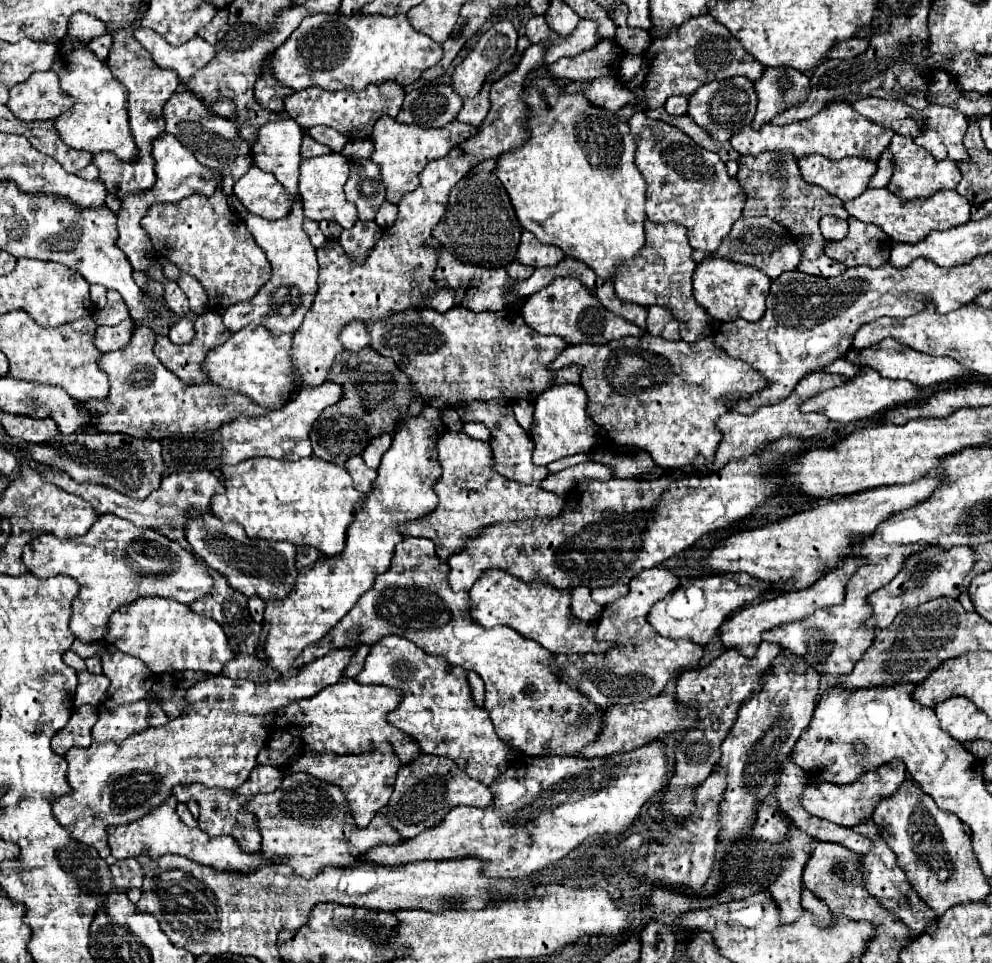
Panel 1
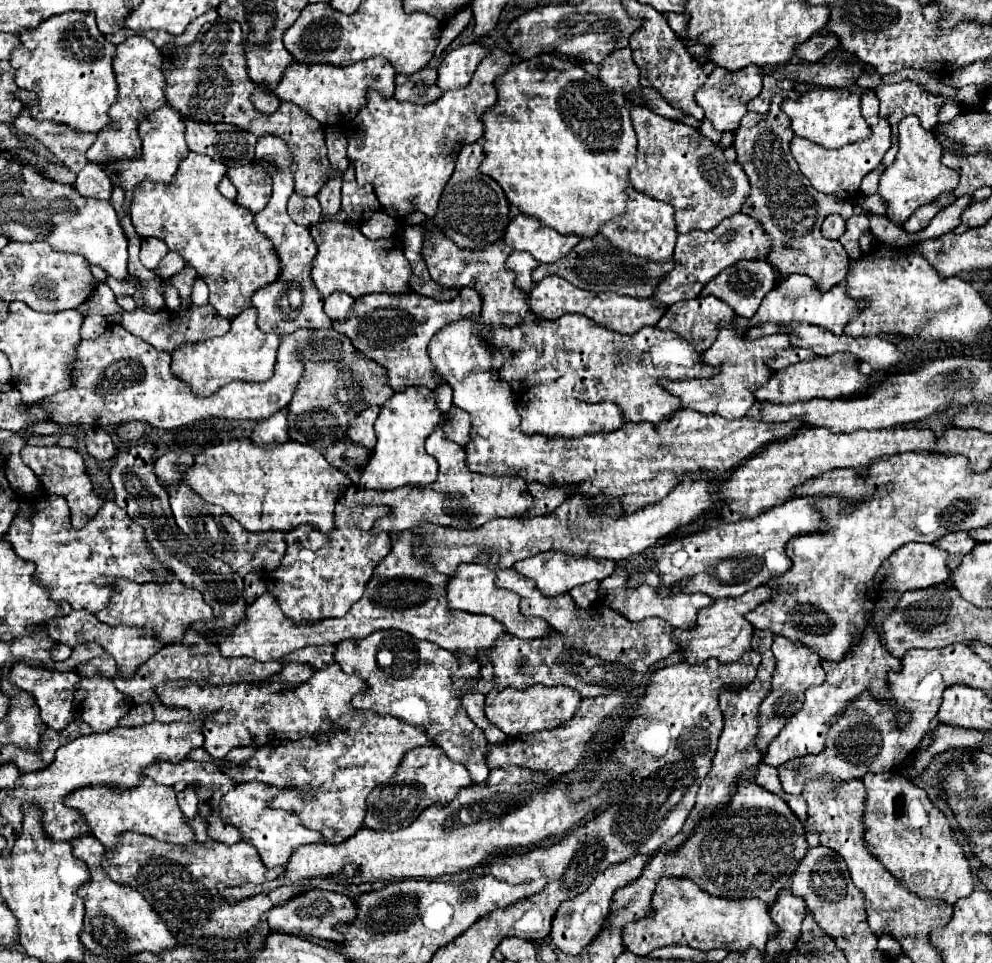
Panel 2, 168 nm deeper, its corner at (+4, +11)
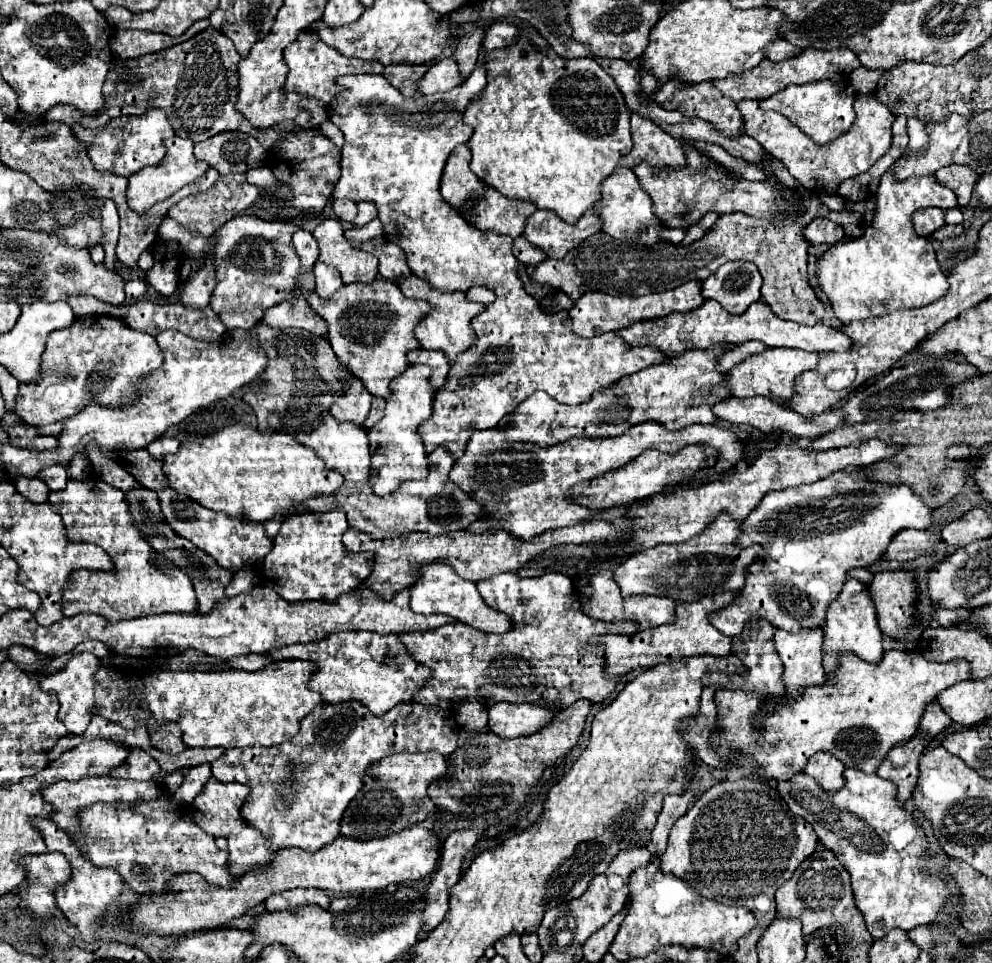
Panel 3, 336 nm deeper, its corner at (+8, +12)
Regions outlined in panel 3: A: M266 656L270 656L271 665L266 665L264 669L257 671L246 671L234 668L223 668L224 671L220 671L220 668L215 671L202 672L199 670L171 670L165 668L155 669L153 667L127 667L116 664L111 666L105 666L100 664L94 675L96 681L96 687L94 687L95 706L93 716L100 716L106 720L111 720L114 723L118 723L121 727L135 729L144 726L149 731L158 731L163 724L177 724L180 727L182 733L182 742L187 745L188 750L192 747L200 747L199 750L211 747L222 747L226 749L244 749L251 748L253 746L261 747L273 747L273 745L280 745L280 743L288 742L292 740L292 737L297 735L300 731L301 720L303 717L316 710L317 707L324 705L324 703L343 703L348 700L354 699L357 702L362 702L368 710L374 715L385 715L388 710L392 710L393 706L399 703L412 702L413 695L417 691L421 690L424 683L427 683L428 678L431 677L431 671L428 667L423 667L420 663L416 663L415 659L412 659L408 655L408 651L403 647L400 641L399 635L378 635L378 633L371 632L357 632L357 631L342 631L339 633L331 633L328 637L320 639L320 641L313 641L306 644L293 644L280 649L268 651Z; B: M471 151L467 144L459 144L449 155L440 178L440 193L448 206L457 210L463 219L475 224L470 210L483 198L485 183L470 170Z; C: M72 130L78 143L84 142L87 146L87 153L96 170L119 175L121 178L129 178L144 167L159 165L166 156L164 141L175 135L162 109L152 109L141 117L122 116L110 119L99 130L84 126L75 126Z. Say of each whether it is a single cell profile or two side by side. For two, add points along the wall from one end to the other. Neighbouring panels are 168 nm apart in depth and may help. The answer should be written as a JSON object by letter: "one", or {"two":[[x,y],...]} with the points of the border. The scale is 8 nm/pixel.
{"A":{"two":[[271,662],[282,659],[310,661],[316,667],[306,684],[315,690],[324,702]]},"B":"one","C":"one"}

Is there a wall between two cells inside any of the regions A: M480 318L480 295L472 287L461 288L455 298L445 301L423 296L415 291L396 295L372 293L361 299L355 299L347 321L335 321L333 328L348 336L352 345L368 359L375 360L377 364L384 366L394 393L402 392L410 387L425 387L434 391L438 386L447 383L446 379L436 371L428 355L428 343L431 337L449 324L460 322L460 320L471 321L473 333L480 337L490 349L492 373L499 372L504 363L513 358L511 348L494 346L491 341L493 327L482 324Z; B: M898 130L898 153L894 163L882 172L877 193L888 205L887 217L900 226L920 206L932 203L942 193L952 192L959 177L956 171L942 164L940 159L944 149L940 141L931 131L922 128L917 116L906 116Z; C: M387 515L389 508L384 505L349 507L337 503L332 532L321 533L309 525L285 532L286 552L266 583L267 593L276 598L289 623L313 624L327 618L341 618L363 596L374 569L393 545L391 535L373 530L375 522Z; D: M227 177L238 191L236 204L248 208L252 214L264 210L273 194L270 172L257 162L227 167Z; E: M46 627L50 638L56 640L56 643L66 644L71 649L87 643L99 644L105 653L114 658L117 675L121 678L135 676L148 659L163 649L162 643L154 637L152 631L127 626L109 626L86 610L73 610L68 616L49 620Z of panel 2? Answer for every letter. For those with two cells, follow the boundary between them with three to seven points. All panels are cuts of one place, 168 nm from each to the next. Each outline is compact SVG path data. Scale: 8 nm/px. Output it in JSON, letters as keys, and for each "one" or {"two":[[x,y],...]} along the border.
{"A":"one","B":"one","C":"one","D":"one","E":"one"}

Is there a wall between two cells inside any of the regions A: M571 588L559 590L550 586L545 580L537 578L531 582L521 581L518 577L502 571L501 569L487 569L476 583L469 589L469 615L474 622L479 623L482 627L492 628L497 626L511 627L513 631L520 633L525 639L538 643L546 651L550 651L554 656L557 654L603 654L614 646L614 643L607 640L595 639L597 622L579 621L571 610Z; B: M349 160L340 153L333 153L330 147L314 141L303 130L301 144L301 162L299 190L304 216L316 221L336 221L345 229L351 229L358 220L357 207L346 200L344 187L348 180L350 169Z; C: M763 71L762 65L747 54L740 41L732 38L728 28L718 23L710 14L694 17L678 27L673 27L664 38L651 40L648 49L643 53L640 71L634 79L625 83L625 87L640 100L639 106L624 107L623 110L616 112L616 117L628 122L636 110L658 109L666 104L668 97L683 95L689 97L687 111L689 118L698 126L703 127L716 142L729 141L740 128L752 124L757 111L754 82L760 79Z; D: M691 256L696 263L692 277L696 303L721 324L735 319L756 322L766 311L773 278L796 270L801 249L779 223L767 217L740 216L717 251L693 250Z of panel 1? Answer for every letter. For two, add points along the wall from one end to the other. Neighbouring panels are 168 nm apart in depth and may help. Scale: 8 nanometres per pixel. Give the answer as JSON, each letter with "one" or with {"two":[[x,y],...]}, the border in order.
{"A":"one","B":{"two":[[331,152],[316,156],[301,160]]},"C":{"two":[[753,82],[747,76],[741,74],[715,79],[702,84],[688,96]]},"D":{"two":[[696,266],[707,258],[723,257],[729,261],[759,268],[772,278]]}}

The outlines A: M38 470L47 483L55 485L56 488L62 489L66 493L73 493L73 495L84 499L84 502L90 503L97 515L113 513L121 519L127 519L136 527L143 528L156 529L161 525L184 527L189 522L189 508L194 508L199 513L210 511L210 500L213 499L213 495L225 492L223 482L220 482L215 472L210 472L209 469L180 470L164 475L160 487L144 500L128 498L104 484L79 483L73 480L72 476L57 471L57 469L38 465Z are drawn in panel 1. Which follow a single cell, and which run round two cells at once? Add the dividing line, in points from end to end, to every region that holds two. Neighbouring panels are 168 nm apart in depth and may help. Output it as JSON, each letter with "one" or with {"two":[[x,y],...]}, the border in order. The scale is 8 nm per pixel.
{"A":"one"}

